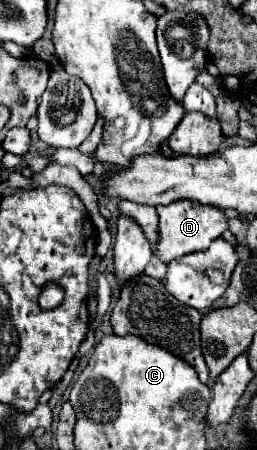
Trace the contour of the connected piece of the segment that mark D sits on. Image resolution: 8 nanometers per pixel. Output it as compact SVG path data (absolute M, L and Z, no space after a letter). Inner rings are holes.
M178 200L168 206L160 206L156 210L160 214L160 222L158 222L158 240L152 246L152 250L154 250L154 256L160 258L164 264L170 264L172 260L176 260L188 252L206 250L210 246L210 242L216 240L228 228L224 212L220 208L202 206L192 200Z

